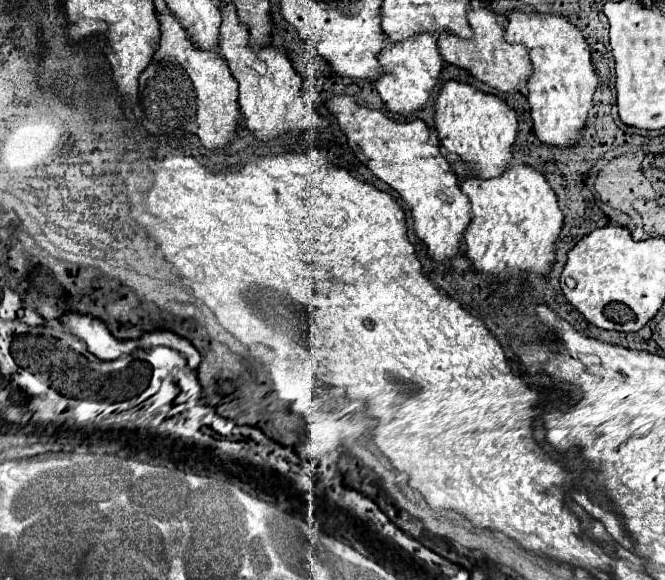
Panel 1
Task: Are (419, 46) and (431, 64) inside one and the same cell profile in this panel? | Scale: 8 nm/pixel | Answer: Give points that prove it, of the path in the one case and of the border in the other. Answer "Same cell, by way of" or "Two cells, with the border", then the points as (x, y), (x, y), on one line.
Same cell, by way of (424, 55)

